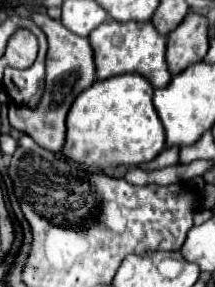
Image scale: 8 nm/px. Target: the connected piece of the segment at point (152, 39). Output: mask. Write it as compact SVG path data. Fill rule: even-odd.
M109 19L107 23L99 25L89 35L95 65L97 65L97 79L107 79L119 73L139 73L151 81L153 87L167 87L171 81L171 71L167 67L165 59L165 47L167 39L155 29L151 21L139 23L139 21L127 21L119 23L115 19Z

